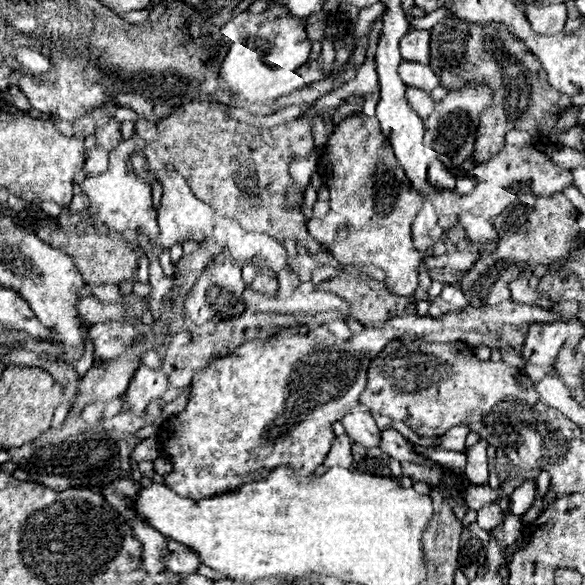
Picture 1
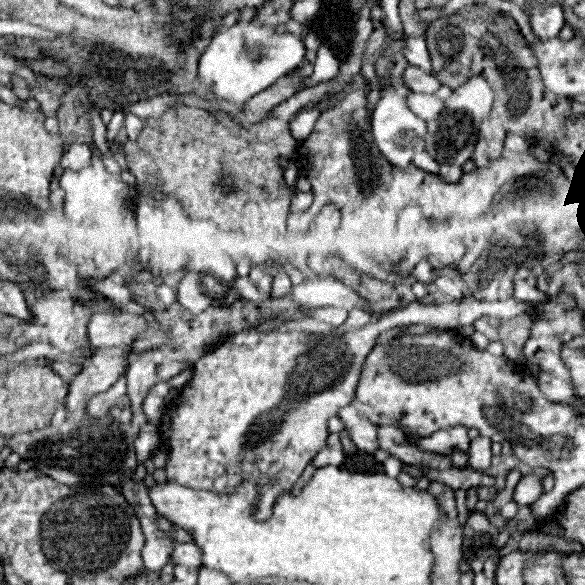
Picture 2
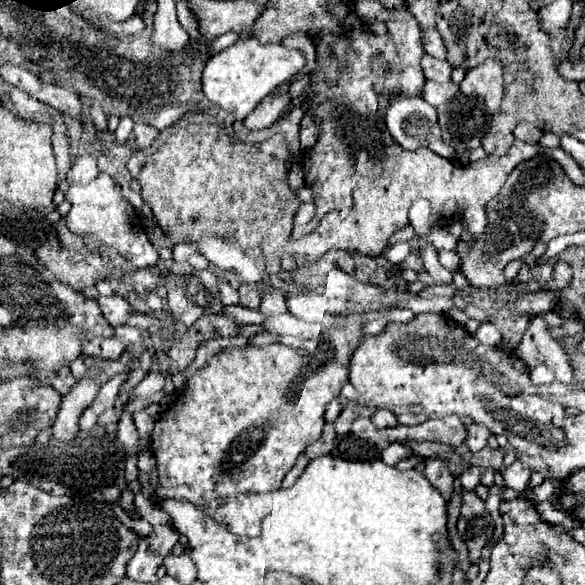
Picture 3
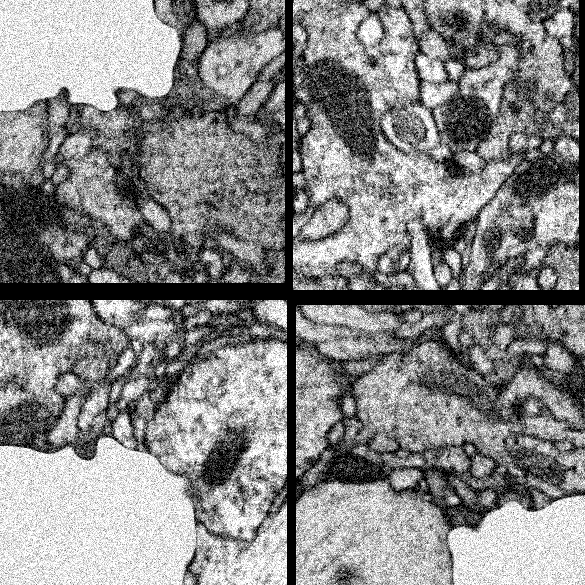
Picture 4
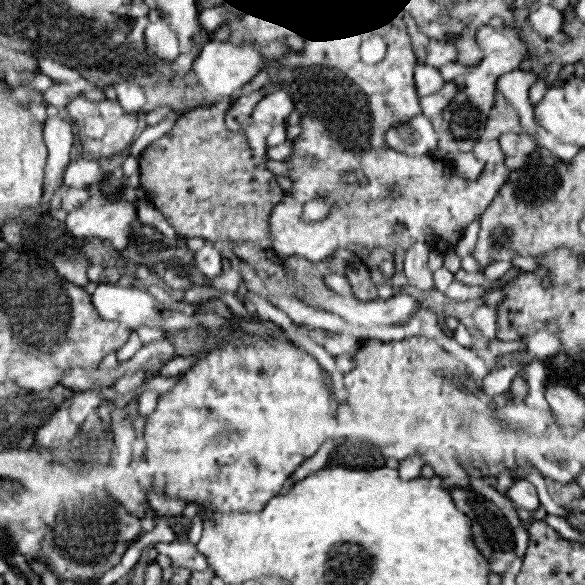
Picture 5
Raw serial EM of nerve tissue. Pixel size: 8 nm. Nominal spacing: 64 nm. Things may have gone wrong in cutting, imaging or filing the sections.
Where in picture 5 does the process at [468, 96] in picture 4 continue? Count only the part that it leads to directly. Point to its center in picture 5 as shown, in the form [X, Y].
[461, 126]

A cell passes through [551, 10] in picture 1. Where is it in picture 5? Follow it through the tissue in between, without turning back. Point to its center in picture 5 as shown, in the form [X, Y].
[547, 21]

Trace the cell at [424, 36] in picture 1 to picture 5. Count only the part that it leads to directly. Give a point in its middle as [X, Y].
[439, 55]

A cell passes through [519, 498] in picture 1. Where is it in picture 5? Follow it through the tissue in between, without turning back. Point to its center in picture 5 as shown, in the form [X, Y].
[526, 495]

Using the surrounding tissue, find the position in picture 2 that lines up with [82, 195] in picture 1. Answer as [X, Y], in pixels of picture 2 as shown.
[59, 186]

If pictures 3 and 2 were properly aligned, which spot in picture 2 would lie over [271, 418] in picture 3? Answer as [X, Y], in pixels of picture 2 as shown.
[281, 406]

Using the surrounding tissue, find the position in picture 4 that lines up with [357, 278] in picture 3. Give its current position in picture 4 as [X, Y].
[366, 309]

